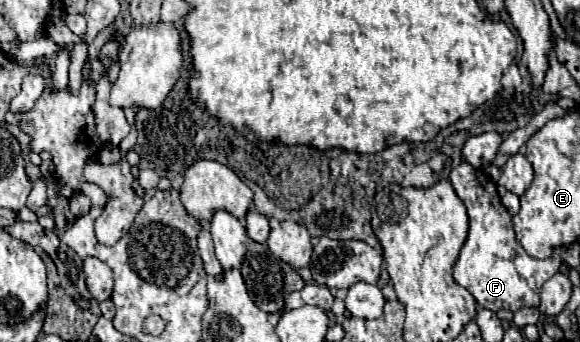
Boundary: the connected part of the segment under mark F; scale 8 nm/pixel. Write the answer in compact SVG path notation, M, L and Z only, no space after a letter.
M462 162L460 166L452 168L450 182L458 198L464 202L470 218L468 238L460 250L458 262L454 264L454 280L462 288L466 288L482 308L488 308L492 312L516 312L520 308L538 306L542 284L560 270L560 250L554 250L554 254L546 260L532 258L524 252L524 248L518 244L514 236L512 216L500 202L496 184L482 170L476 170L470 164Z

